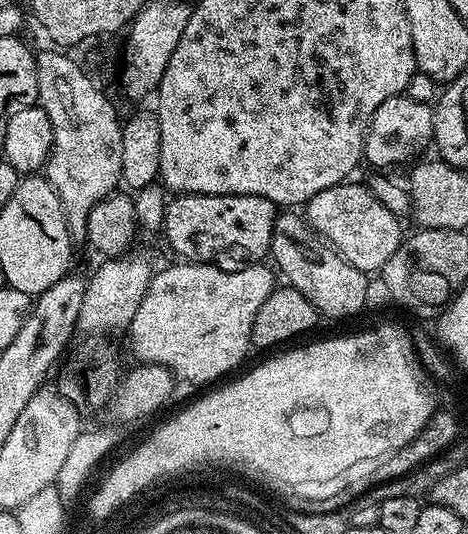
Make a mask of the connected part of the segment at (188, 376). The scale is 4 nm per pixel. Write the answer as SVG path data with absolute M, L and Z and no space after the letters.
M174 263L178 264L151 275L144 302L140 302L140 310L136 310L136 318L132 318L128 329L130 348L139 356L137 359L141 363L159 364L173 372L179 381L213 385L229 377L229 372L245 358L246 351L251 351L252 324L256 322L256 314L260 314L260 306L264 306L266 299L275 292L275 273L265 263L253 264L250 268L235 272L226 272L213 264Z

